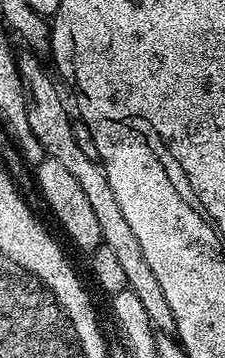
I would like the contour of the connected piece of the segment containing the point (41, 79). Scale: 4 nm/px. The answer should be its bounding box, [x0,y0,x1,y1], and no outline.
[18,50,175,334]

